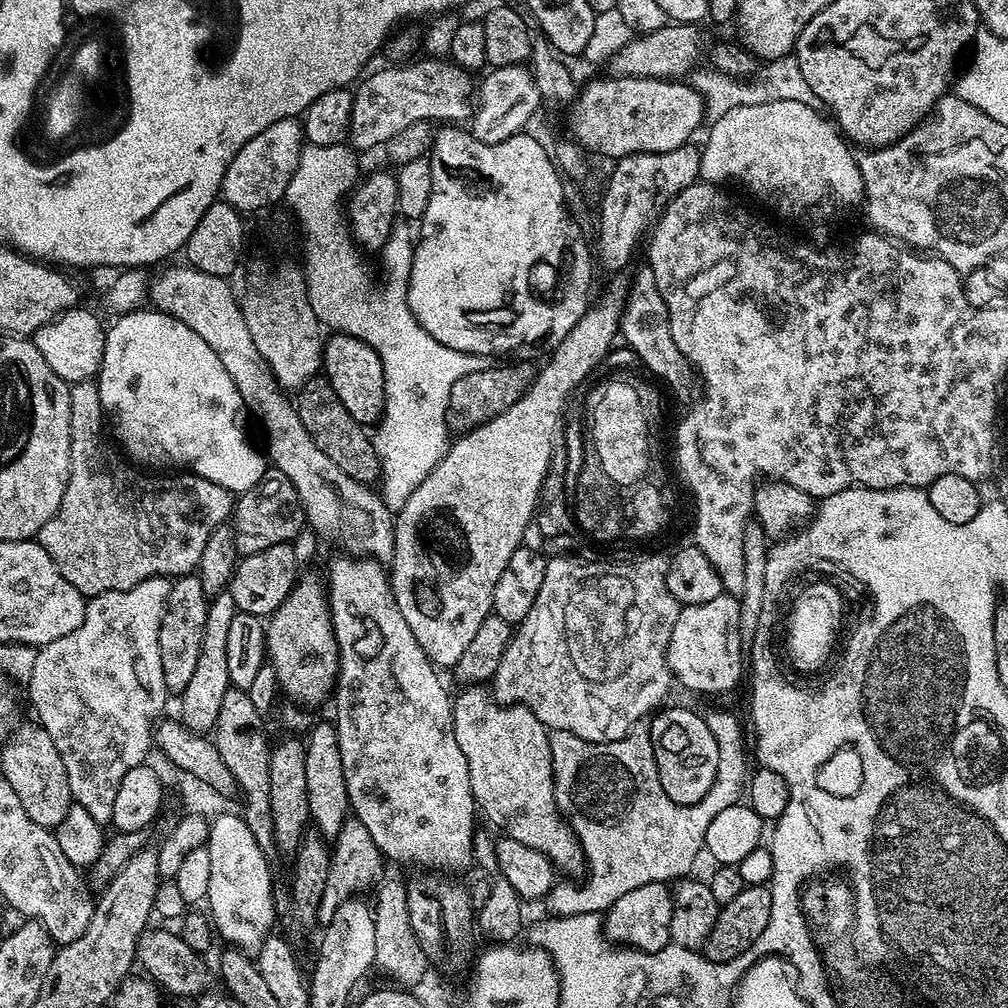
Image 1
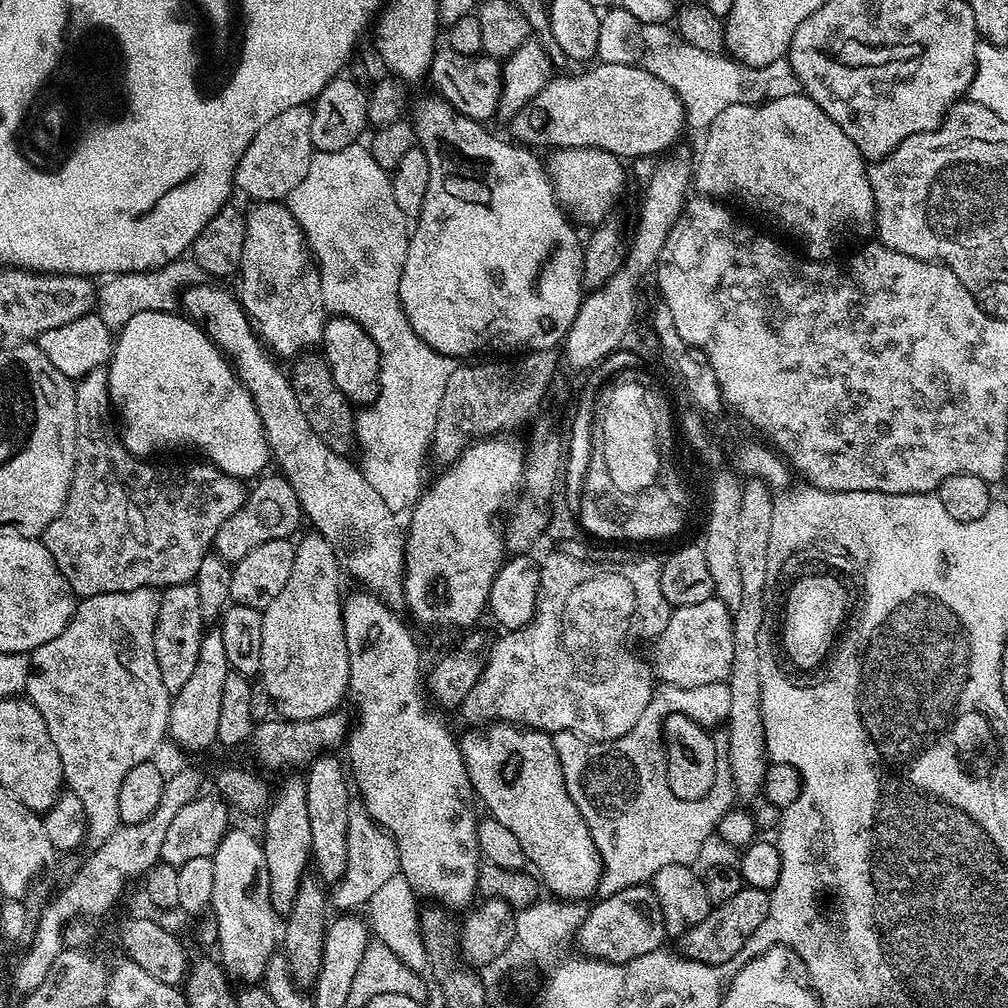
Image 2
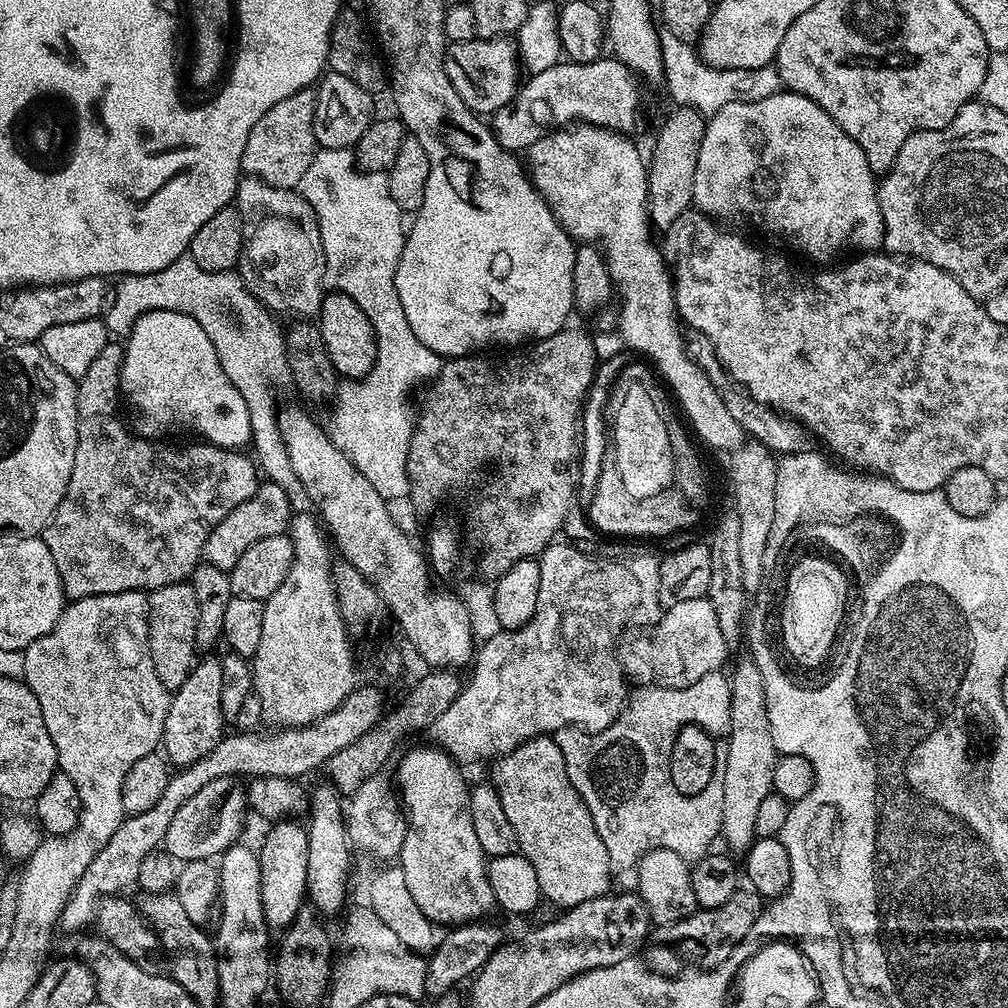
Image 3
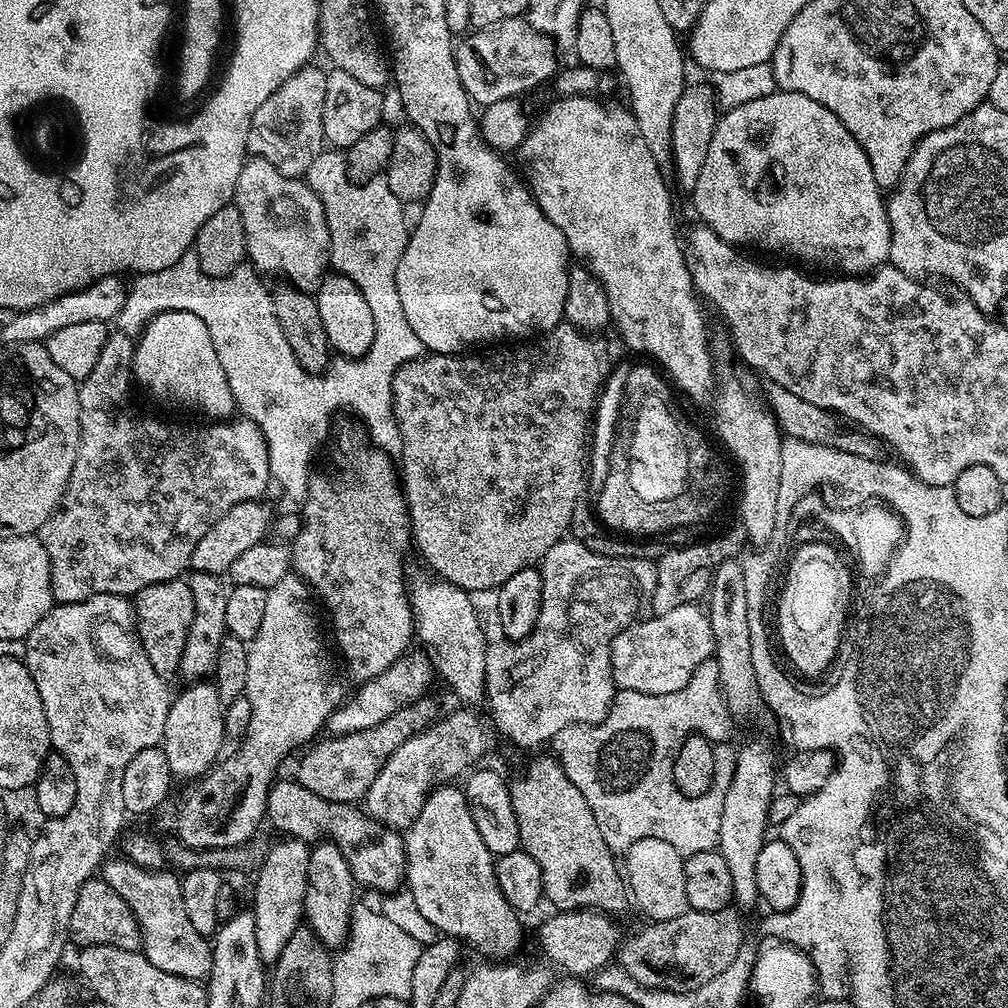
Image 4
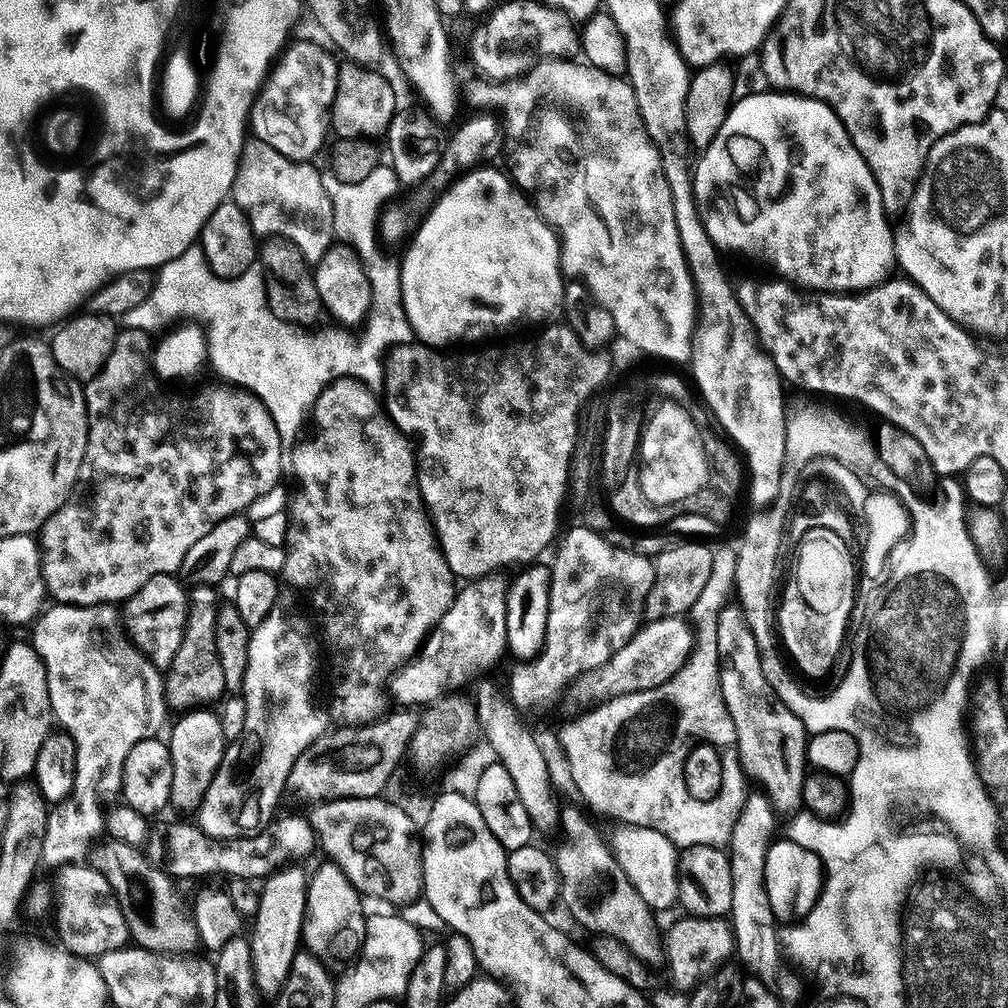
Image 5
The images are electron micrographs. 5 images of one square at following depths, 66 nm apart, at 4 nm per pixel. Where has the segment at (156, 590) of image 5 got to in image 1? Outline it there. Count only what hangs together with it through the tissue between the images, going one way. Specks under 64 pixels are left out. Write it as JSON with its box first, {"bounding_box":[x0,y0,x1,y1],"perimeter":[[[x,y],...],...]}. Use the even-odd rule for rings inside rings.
{"bounding_box":[158,575,209,694],"perimeter":[[[199,575],[177,576],[172,580],[172,593],[158,634],[158,646],[162,650],[162,678],[166,678],[169,694],[184,692],[186,685],[190,683],[190,677],[194,675],[198,650],[202,650],[202,630],[206,630],[209,599],[206,590],[202,590]]]}

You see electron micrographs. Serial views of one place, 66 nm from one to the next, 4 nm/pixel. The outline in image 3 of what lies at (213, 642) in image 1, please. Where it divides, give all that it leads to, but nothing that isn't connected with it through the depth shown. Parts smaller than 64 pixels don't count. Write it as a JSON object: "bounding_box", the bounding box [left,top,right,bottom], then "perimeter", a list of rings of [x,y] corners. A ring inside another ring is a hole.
{"bounding_box":[163,654,226,766],"perimeter":[[[208,654],[197,659],[192,665],[192,673],[182,682],[177,692],[171,693],[164,727],[163,751],[173,765],[183,766],[198,762],[225,735],[226,721],[222,714],[222,666],[221,657]]]}

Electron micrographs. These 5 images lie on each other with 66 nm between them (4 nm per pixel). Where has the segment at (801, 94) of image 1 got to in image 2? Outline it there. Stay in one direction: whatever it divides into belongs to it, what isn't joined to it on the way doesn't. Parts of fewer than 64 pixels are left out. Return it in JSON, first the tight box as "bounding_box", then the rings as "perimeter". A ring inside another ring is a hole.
{"bounding_box":[660,37,800,131],"perimeter":[[[674,37],[664,42],[660,75],[683,102],[685,123],[689,129],[707,131],[714,119],[728,106],[760,104],[766,100],[799,95],[800,79],[786,58],[775,59],[764,67],[748,67],[727,55],[701,50]]]}

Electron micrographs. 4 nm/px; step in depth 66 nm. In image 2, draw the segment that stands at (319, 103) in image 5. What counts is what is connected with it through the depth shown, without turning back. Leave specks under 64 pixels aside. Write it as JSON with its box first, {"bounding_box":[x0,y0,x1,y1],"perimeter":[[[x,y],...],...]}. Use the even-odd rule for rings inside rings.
{"bounding_box":[235,104,314,201],"perimeter":[[[308,104],[289,106],[282,114],[274,114],[258,134],[246,146],[242,158],[236,167],[235,187],[249,196],[249,201],[262,200],[283,201],[306,178],[314,149],[310,142],[310,118],[312,110]]]}

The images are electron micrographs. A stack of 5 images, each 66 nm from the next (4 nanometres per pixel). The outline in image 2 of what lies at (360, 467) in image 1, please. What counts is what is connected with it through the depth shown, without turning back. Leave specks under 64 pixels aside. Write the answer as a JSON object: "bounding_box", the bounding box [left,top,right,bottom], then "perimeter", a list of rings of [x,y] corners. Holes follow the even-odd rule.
{"bounding_box":[290,354,356,454],"perimeter":[[[304,354],[293,364],[296,365],[293,366],[292,372],[290,368],[290,379],[294,398],[298,398],[298,406],[302,409],[302,414],[306,414],[306,422],[310,422],[310,428],[332,450],[341,454],[351,453],[351,448],[353,451],[356,444],[354,408],[344,397],[342,390],[338,390],[338,382],[334,382],[334,374],[330,374],[330,366],[325,362],[323,355]]]}

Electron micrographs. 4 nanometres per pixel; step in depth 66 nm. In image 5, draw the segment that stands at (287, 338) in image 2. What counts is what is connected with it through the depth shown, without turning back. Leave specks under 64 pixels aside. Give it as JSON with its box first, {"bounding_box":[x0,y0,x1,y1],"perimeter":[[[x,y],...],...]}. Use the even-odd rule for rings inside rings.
{"bounding_box":[230,138,336,266],"perimeter":[[[248,138],[244,141],[244,152],[240,155],[240,165],[236,171],[236,177],[232,183],[232,191],[230,193],[231,199],[238,205],[239,208],[243,208],[244,212],[248,216],[248,220],[252,223],[252,230],[260,238],[279,238],[282,240],[288,240],[294,246],[298,246],[298,250],[304,259],[308,261],[309,265],[315,266],[318,261],[326,254],[326,250],[331,248],[334,243],[334,237],[336,236],[336,227],[334,226],[334,210],[332,209],[332,203],[328,197],[328,191],[324,185],[324,176],[322,172],[319,172],[315,168],[315,163],[301,162],[298,160],[291,160],[286,158],[282,154],[278,154],[278,150],[274,150],[274,146],[270,146],[266,142],[257,140],[255,138]]]}

